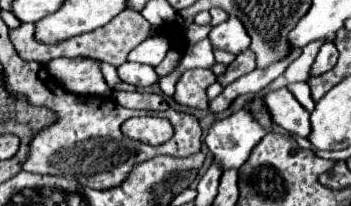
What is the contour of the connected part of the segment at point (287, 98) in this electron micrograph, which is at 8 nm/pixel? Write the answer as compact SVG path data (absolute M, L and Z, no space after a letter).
M279 88L279 90L267 92L265 94L265 104L269 106L277 126L307 138L309 112L295 100L295 96L287 88Z

